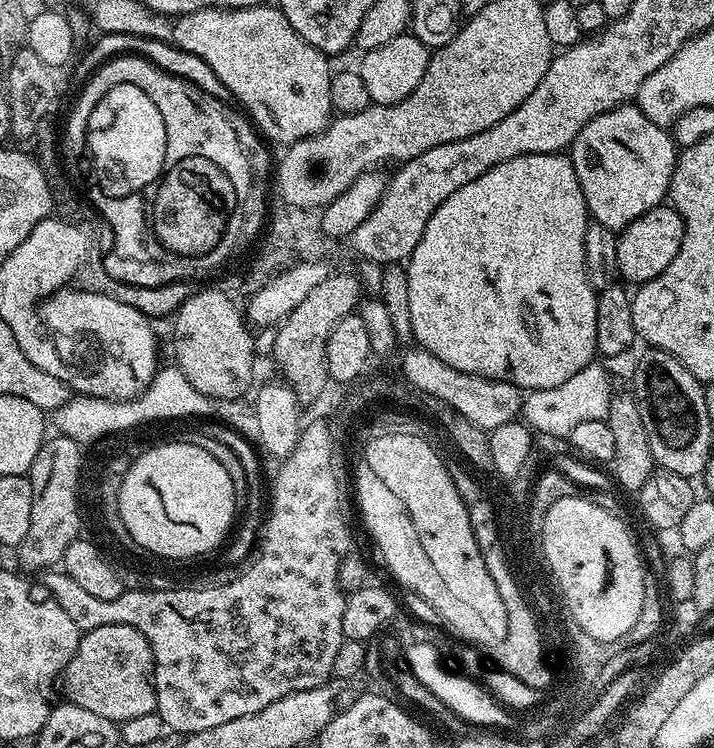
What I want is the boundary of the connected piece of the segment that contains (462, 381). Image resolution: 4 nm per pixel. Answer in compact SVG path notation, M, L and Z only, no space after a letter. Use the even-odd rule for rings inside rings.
M412 346L401 358L400 368L404 371L403 379L408 384L412 383L421 397L429 395L431 398L440 399L446 406L452 407L463 418L472 422L474 427L491 430L521 415L521 389L507 384L504 380L487 380L481 376L466 374L462 370L454 370L419 346Z

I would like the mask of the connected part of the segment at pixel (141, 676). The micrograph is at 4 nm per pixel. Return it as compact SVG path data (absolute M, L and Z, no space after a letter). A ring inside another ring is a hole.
M111 624L110 626L98 626L98 630L90 630L80 637L80 645L70 658L70 662L64 667L62 673L62 692L69 701L82 710L90 710L93 714L99 714L113 722L123 722L130 718L142 718L142 714L150 714L156 711L156 691L152 675L154 674L154 654L150 650L150 642L134 626L122 626Z

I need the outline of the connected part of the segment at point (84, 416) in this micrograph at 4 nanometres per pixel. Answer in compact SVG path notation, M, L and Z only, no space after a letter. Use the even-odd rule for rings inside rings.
M175 366L164 368L153 375L150 386L139 396L130 400L107 400L93 396L73 395L54 413L55 431L59 435L88 446L103 436L112 436L115 432L124 432L127 428L136 428L139 424L148 424L151 420L176 420L179 416L204 416L212 408L213 401L203 396Z

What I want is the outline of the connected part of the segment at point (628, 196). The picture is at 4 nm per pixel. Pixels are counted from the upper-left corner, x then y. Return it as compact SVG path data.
M635 103L598 114L578 134L570 159L582 186L589 217L613 230L623 230L634 218L665 203L674 174L678 145L667 127L650 122Z

